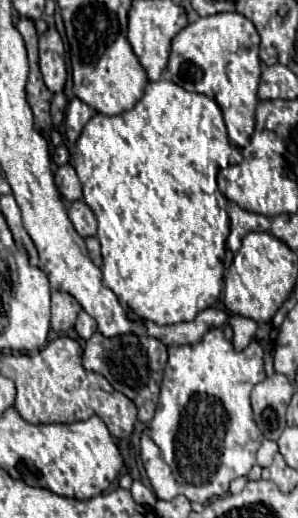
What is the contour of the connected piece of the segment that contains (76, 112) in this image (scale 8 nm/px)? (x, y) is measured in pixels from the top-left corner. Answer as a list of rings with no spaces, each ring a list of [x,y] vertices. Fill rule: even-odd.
[[[74,97],[66,111],[66,137],[70,143],[76,143],[78,135],[82,133],[82,127],[88,123],[88,119],[94,115],[94,109],[88,107],[84,101]]]

